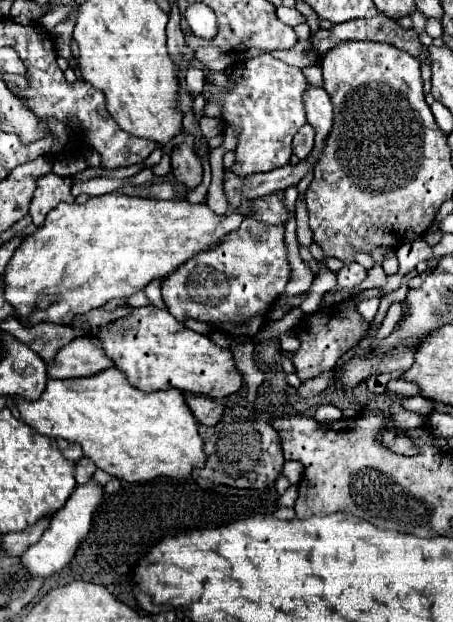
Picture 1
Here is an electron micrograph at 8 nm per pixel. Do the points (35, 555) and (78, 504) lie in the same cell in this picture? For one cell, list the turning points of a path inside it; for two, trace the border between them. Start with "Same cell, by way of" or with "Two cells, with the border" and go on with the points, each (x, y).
Same cell, by way of (55, 551)

